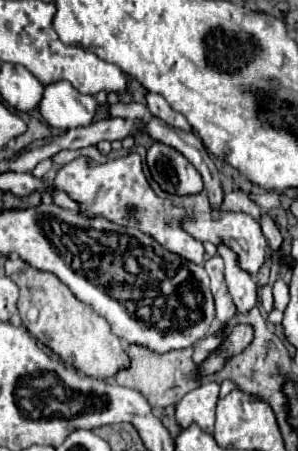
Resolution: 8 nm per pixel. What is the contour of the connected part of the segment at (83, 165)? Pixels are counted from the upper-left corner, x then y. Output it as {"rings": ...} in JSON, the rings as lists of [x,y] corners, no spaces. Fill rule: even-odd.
{"rings":[[[135,151],[97,165],[93,165],[89,157],[79,157],[57,171],[57,177],[51,181],[51,189],[65,191],[75,203],[79,203],[79,213],[83,215],[105,217],[119,225],[133,223],[139,227],[139,231],[151,235],[167,251],[197,265],[203,265],[205,261],[203,243],[183,229],[183,219],[191,213],[185,207],[177,207],[171,199],[161,199],[155,195],[143,173],[141,157]]]}

